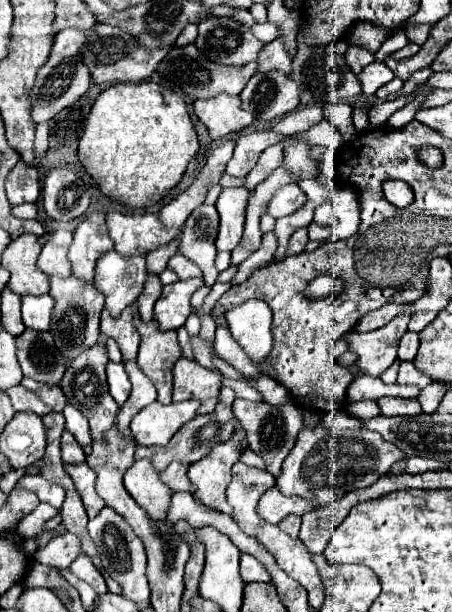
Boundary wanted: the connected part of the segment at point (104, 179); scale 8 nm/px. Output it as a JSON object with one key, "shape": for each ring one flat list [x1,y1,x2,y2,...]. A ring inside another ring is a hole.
{"shape":[[142,81,136,85,118,83,98,95,86,119,84,135,80,137,78,157,86,173,96,181,96,185,106,197,124,203,130,209,142,209,158,203,170,189,174,189,180,183,188,163,196,157,198,149,200,145,198,145,196,129,190,121,188,107,182,101,182,97,174,93,164,95,160,85]]}

